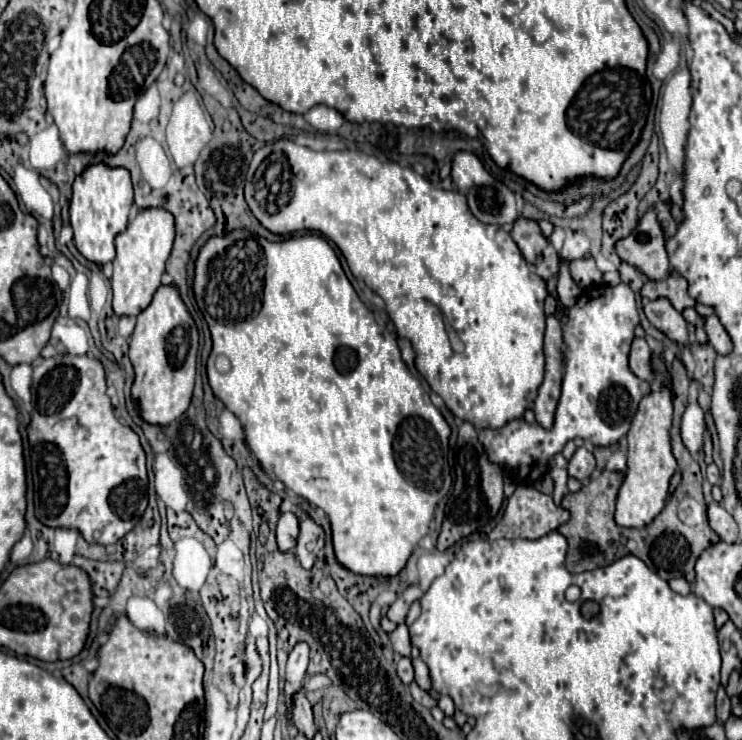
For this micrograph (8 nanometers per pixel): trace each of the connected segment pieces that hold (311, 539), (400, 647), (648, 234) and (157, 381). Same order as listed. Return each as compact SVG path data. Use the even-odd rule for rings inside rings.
M303 516L301 520L301 532L295 548L295 556L301 562L305 570L311 570L311 566L317 560L317 554L325 546L325 532L321 526L317 526L309 516Z
M397 624L397 628L389 634L389 640L393 644L393 650L397 656L411 656L411 642L409 642L409 630L407 624Z
M653 208L641 216L633 236L617 244L617 252L625 262L639 268L649 280L661 280L669 276L665 236Z
M161 286L151 304L137 316L137 326L129 340L129 358L135 370L131 398L143 422L167 426L189 408L195 384L197 346L197 326L179 298L177 288Z

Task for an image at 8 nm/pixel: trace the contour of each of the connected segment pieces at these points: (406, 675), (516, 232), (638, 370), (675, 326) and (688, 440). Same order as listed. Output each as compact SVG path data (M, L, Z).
M397 658L395 668L397 668L397 676L401 678L403 684L411 684L411 682L413 682L413 666L411 666L411 658Z
M519 218L519 220L515 222L515 226L513 226L513 230L511 230L511 236L513 236L515 244L519 246L521 254L525 256L525 260L527 260L529 264L533 264L533 262L541 256L543 248L549 244L549 240L547 240L547 238L543 236L543 232L539 230L537 222L525 220L525 218Z
M635 338L631 342L631 352L629 352L629 368L631 372L647 382L655 380L655 374L651 370L651 348L645 342L645 338Z
M659 298L659 300L651 300L645 302L643 306L645 316L649 318L649 322L661 330L669 340L677 342L679 346L691 346L689 342L689 332L687 332L687 322L685 318L671 306L669 300Z
M693 402L687 406L683 414L683 444L691 454L697 454L703 448L703 434L705 434L703 410L697 406L697 402Z

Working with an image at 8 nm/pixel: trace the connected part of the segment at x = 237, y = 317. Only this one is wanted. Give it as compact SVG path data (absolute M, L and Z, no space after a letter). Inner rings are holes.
M231 230L223 236L211 236L203 244L195 260L193 294L213 340L213 350L207 360L209 384L213 388L213 394L225 404L225 408L241 420L245 442L253 456L261 462L263 470L275 474L277 480L283 482L289 490L293 490L297 496L305 498L313 506L321 508L329 516L333 528L333 548L341 566L365 576L399 574L417 542L429 532L429 522L433 520L437 502L447 494L445 478L449 478L447 454L451 428L441 416L441 412L431 404L423 384L411 374L405 362L401 360L397 340L375 322L371 310L361 302L361 298L353 290L335 250L327 244L323 236L317 234L293 236L279 242L259 238L249 230Z

